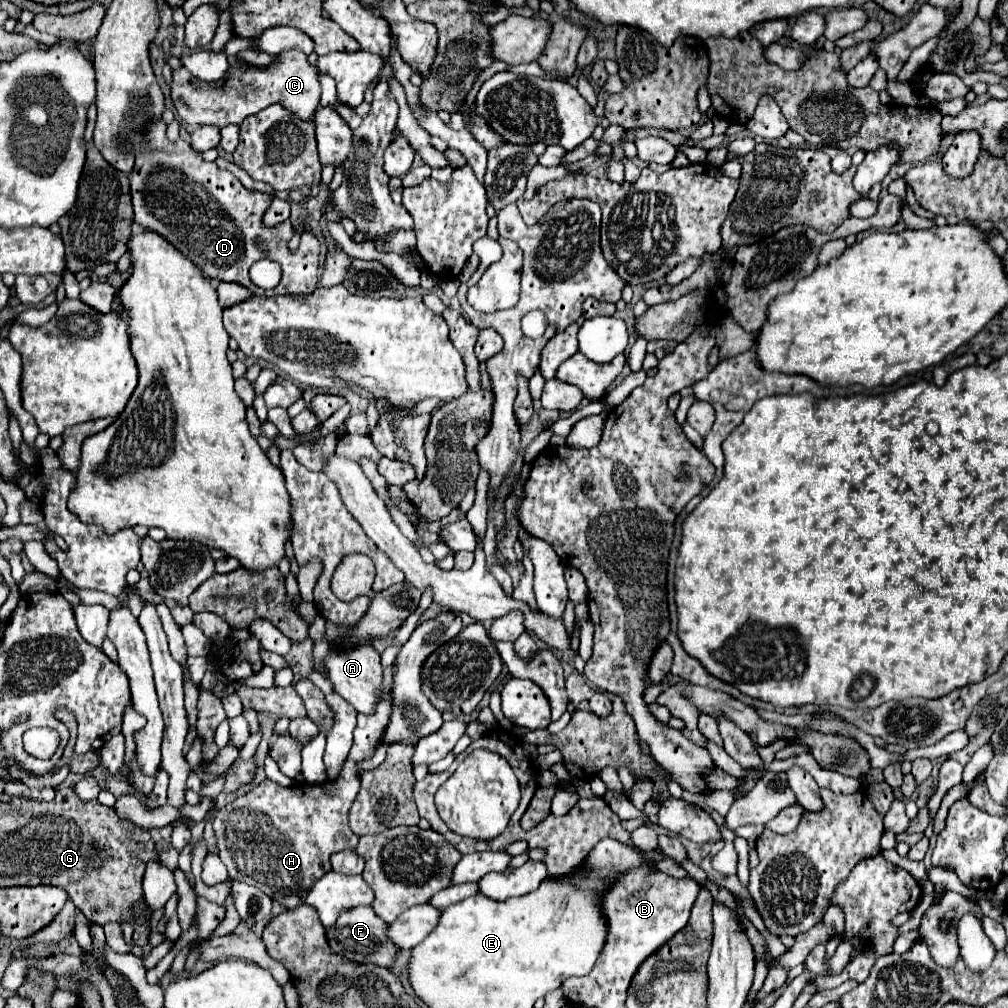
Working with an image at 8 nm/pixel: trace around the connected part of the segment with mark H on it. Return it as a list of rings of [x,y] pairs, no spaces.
[[[394,664],[383,671],[383,683],[380,690],[380,698],[376,702],[376,708],[372,714],[358,714],[358,726],[354,730],[354,746],[348,754],[348,760],[336,780],[328,780],[324,784],[294,784],[288,788],[282,788],[280,784],[266,780],[258,784],[254,790],[250,790],[244,796],[238,796],[234,802],[218,808],[212,818],[212,828],[216,834],[216,846],[218,856],[228,868],[228,876],[252,886],[264,886],[264,892],[284,906],[284,908],[296,908],[304,902],[304,892],[320,878],[324,872],[330,870],[330,856],[338,850],[354,850],[358,844],[358,836],[348,826],[348,810],[352,802],[358,796],[360,780],[354,774],[356,764],[368,756],[372,756],[380,742],[380,732],[384,732],[384,724],[388,724],[388,712],[392,710],[389,693],[393,686]]]

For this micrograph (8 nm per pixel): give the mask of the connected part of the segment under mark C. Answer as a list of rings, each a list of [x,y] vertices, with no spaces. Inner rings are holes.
[[[298,48],[282,52],[278,56],[278,62],[266,68],[246,68],[246,70],[228,68],[224,82],[216,82],[216,84],[200,82],[186,68],[174,70],[172,76],[174,76],[170,86],[172,102],[180,118],[190,126],[210,124],[216,128],[224,128],[228,124],[240,124],[246,116],[256,114],[268,108],[270,104],[282,104],[288,112],[296,114],[300,120],[310,120],[320,100],[318,70],[308,62],[306,54],[300,52]],[[232,76],[240,76],[240,78],[232,78]],[[232,80],[238,80],[240,86],[232,86]]]

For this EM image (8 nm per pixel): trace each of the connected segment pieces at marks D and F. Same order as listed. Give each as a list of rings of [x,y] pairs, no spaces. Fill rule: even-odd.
[[[162,118],[152,120],[144,128],[144,140],[148,148],[136,154],[136,166],[128,174],[134,220],[144,230],[166,238],[178,252],[192,260],[204,276],[220,282],[242,284],[254,296],[312,294],[318,288],[318,238],[310,230],[304,230],[298,248],[290,250],[286,244],[294,236],[290,220],[276,228],[266,228],[262,222],[264,212],[272,204],[270,194],[246,190],[232,172],[220,170],[216,162],[204,162],[202,156],[196,156],[184,140],[170,142]],[[262,258],[280,262],[284,272],[280,284],[272,290],[254,286],[248,276],[248,268]]]
[[[356,906],[356,908],[344,910],[338,916],[336,924],[332,928],[326,928],[326,936],[332,952],[342,954],[352,962],[372,962],[376,966],[388,968],[394,962],[394,956],[398,952],[396,948],[392,948],[392,944],[388,944],[388,936],[384,936],[384,928],[388,926],[384,924],[384,920],[376,916],[376,912],[372,912],[372,906]]]

